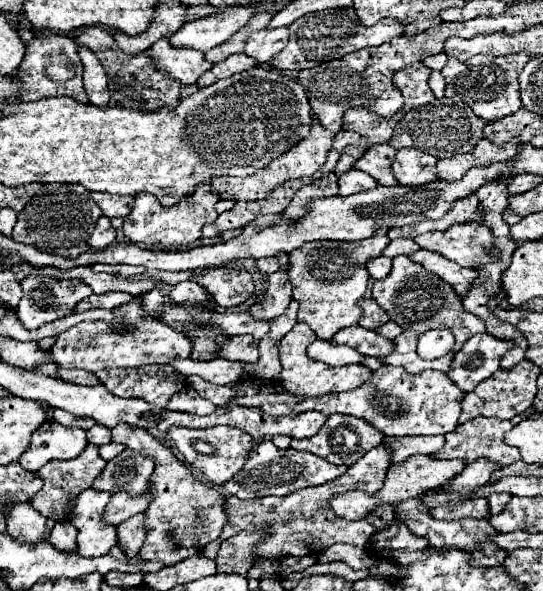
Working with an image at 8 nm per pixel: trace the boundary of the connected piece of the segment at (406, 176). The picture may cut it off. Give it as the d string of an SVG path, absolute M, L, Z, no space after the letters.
M399 149L393 161L393 173L401 185L425 185L437 179L437 159L419 149Z

